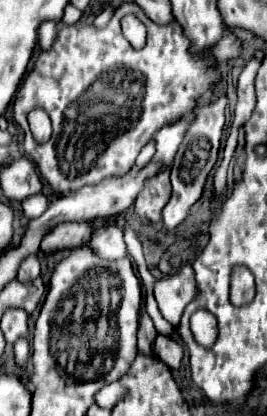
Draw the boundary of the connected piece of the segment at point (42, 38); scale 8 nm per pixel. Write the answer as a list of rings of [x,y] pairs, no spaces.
[[[47,20],[47,22],[39,28],[39,46],[41,46],[41,48],[49,48],[49,46],[53,44],[55,36],[57,36],[57,26],[55,26],[55,22]]]

